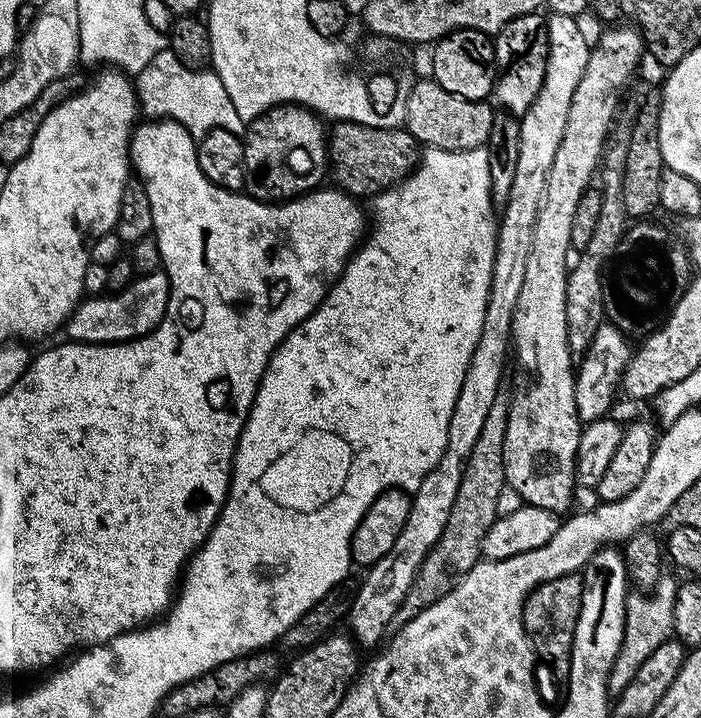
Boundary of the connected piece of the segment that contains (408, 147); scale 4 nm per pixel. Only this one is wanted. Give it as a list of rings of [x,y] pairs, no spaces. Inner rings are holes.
[[[339,121],[331,129],[328,145],[328,162],[331,171],[336,171],[340,191],[347,192],[353,198],[368,196],[374,198],[387,188],[399,184],[416,167],[421,145],[415,137],[403,127],[371,128],[354,122]]]

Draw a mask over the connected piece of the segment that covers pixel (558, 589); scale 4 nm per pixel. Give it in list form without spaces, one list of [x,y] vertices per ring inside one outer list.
[[[571,572],[562,578],[554,578],[550,582],[537,586],[522,605],[524,634],[532,643],[535,659],[539,663],[541,660],[560,679],[560,682],[567,681],[570,674],[574,630],[578,626],[578,614],[582,610],[583,593],[583,575]]]

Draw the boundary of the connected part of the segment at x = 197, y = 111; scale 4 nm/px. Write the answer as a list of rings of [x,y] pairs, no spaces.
[[[172,51],[155,54],[150,64],[134,76],[134,87],[139,111],[148,115],[145,117],[173,120],[194,138],[207,135],[212,128],[224,128],[240,136],[246,127],[238,110],[234,110],[234,102],[230,102],[230,94],[226,94],[226,86],[222,86],[222,78],[211,70],[187,69]]]

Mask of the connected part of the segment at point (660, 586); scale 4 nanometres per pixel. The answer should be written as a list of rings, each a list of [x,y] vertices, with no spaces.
[[[668,574],[661,575],[649,593],[630,592],[624,607],[624,626],[622,646],[611,668],[608,679],[608,693],[611,697],[617,697],[622,690],[630,684],[638,672],[638,666],[642,666],[650,655],[654,654],[662,642],[671,639],[673,635],[673,612],[679,583]]]

